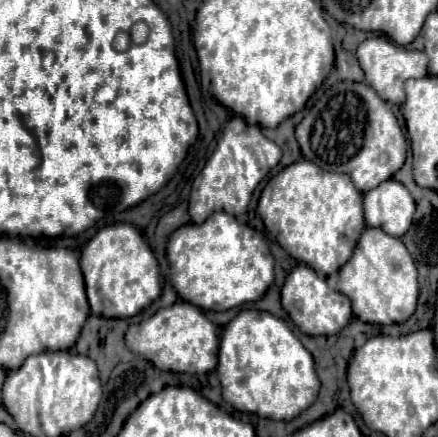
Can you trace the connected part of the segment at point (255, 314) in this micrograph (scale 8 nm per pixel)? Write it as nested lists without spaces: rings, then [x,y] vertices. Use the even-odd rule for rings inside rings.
[[[258,309],[240,311],[224,327],[216,373],[222,383],[222,397],[226,403],[238,411],[278,421],[294,419],[314,403],[320,389],[314,359],[288,323]]]

